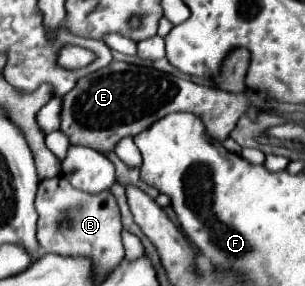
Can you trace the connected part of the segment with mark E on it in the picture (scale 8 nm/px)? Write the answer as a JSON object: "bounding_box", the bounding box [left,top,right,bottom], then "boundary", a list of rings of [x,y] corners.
{"bounding_box":[61,61,253,153],"boundary":[[[113,61],[109,67],[79,79],[75,89],[63,97],[61,131],[69,137],[71,143],[81,143],[95,151],[107,153],[123,137],[137,135],[141,129],[147,129],[163,115],[189,111],[205,123],[211,137],[225,141],[237,119],[251,107],[253,105],[245,99],[243,93],[227,93],[193,83],[189,79],[161,73],[153,67]]]}

